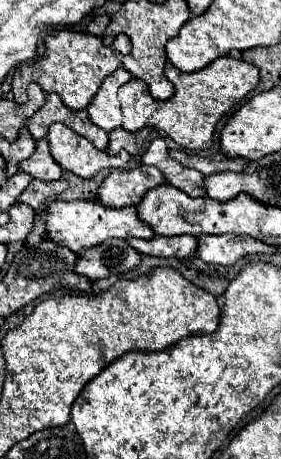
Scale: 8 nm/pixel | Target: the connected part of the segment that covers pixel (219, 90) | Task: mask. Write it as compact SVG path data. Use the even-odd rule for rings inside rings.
M221 56L221 58L213 60L209 66L205 66L203 70L191 72L191 74L183 74L181 70L171 66L165 70L165 78L175 86L175 94L169 100L155 100L149 94L147 84L137 78L131 78L123 88L119 88L119 102L121 102L121 110L123 110L123 128L127 132L137 132L143 126L153 126L153 128L163 130L165 134L177 134L177 144L187 150L207 150L213 142L211 134L213 134L217 122L221 120L221 116L225 112L229 112L235 102L241 102L249 92L255 90L257 82L259 82L259 70L255 66L249 66L243 60L237 60L231 56Z

